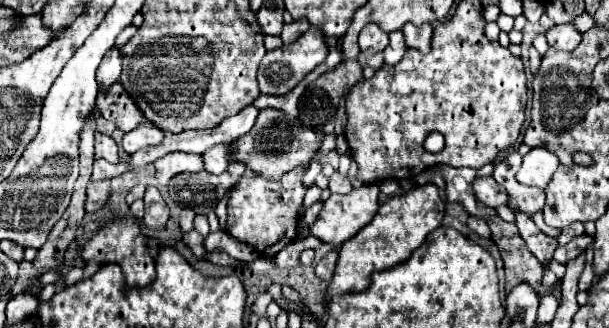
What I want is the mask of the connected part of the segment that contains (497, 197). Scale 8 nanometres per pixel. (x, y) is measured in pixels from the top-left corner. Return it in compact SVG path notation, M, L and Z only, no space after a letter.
M478 177L472 187L474 187L474 193L476 193L476 197L478 197L480 203L484 203L488 207L508 205L506 191L492 177Z

